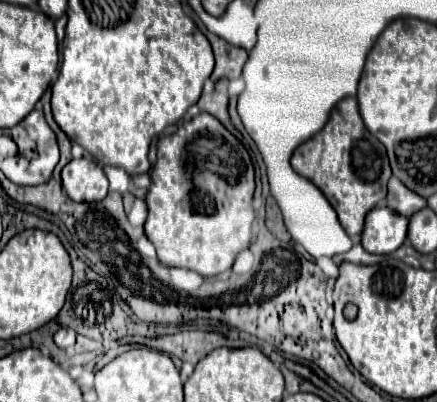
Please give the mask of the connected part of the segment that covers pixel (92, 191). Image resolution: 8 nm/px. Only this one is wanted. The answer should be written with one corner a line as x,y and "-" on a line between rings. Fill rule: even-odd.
90,158
72,160
62,170
62,186
76,202
100,202
108,192
108,178

